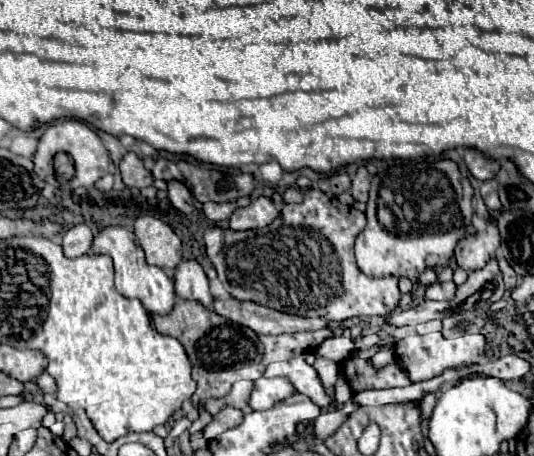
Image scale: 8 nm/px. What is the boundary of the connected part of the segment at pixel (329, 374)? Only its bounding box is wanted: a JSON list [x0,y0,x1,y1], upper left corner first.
[314,356,338,392]

